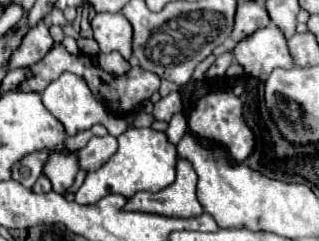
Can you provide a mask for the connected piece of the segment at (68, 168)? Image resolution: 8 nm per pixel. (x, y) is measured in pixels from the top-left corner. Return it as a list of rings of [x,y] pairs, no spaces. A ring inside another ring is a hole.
[[[63,151],[51,153],[51,157],[49,157],[49,161],[47,161],[43,173],[51,179],[53,191],[65,193],[65,191],[73,185],[75,177],[77,177],[75,153],[71,153],[71,155],[67,155],[67,153],[63,153]]]

